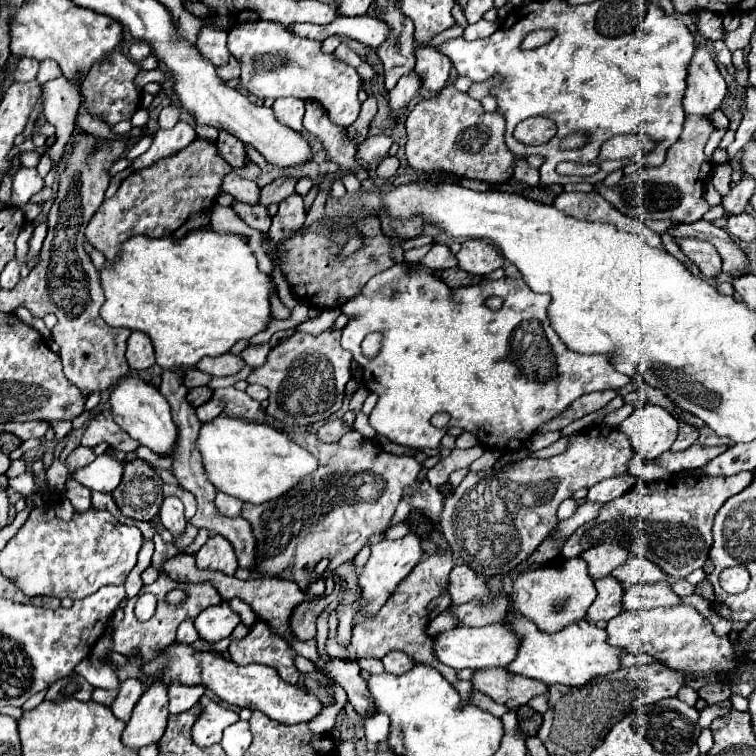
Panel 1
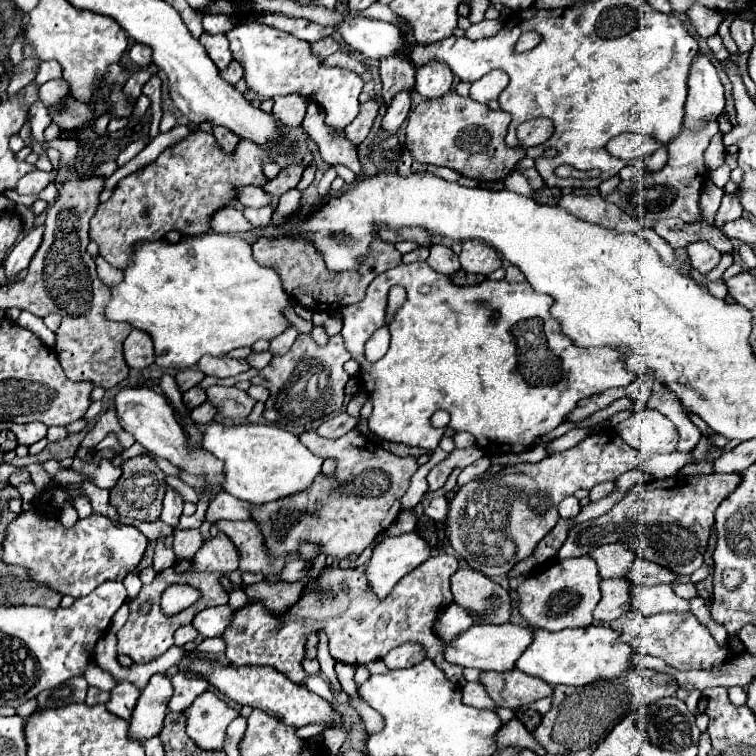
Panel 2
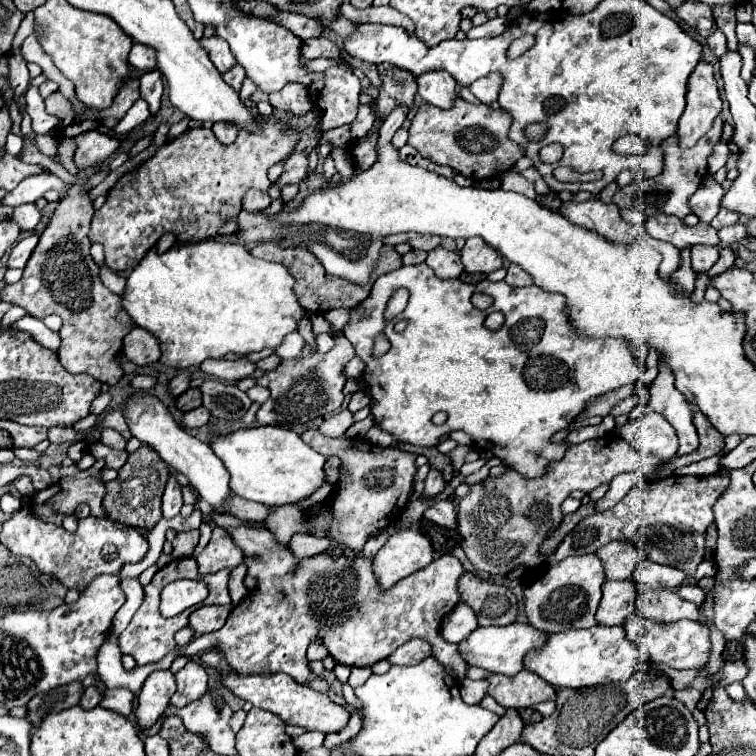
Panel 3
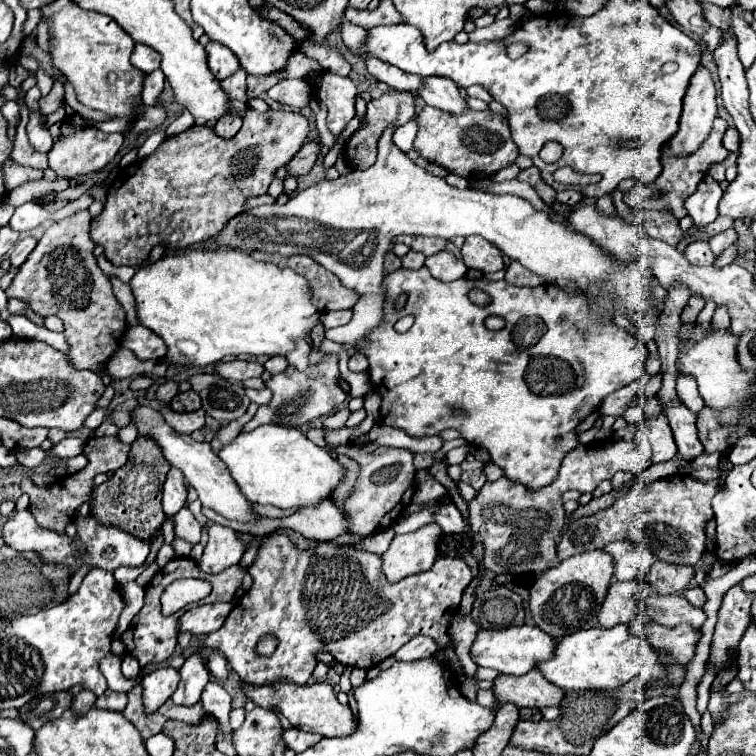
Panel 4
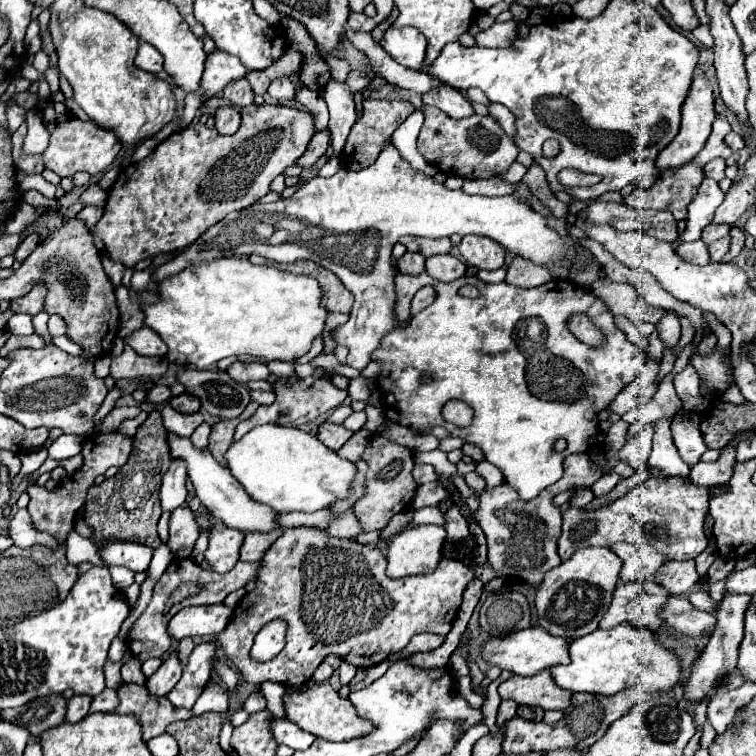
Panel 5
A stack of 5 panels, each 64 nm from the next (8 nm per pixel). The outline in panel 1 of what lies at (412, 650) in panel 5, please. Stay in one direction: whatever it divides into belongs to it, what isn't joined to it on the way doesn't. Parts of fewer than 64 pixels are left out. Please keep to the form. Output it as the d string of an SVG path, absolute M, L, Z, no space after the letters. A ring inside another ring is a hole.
M394 650L394 652L386 654L382 658L382 664L384 664L384 672L388 672L388 674L404 674L414 666L412 658L408 654L400 652L400 650Z

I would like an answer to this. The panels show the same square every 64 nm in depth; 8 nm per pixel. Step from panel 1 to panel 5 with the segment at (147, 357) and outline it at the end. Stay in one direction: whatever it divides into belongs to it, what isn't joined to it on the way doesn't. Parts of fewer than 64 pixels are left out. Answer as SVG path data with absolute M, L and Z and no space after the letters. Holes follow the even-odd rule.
M142 326L140 330L132 332L130 336L124 338L124 342L130 344L134 348L134 352L140 356L160 356L160 358L166 356L164 340L148 326Z

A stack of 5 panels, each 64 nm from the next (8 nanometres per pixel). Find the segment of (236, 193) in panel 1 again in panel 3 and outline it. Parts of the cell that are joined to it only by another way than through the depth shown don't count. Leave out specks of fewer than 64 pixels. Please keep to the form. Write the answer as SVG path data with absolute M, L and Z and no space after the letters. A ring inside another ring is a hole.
M248 190L248 192L244 194L242 208L244 208L244 210L250 210L250 212L254 212L254 210L264 210L264 208L270 206L270 202L272 202L272 198L270 198L268 194L262 194L262 190Z

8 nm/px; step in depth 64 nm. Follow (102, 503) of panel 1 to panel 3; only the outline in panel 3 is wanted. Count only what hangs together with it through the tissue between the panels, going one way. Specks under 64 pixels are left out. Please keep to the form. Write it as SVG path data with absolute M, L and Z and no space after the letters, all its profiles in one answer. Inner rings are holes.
M18 476L14 480L14 486L20 492L28 492L32 498L32 508L38 518L44 522L54 522L62 524L62 518L72 514L78 504L86 502L93 509L93 516L98 518L106 517L102 498L104 498L104 486L94 484L94 478L84 478L84 480L68 480L60 484L60 490L34 490L32 482L28 476ZM44 504L44 510L42 510ZM103 508L103 509L102 509Z

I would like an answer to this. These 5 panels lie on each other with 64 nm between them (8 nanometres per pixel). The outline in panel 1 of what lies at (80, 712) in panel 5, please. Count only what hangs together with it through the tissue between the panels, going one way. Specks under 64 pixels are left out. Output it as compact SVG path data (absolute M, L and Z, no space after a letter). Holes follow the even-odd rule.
M96 688L94 694L92 694L92 700L96 700L98 704L104 704L104 706L110 706L116 700L116 694L118 694L118 690L100 690L100 688Z

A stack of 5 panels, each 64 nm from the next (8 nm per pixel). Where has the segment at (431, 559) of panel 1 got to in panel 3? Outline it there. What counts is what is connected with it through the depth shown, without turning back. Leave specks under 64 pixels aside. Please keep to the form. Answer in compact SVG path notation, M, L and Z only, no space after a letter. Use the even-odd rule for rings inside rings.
M242 524L226 530L244 552L248 574L258 580L258 586L230 612L222 630L194 638L186 648L180 648L182 656L190 658L218 642L228 664L240 674L284 672L298 684L306 684L310 678L306 648L314 638L322 638L330 656L344 666L372 666L388 658L404 642L424 638L432 646L432 656L446 672L458 682L464 680L466 666L460 662L460 654L456 654L456 644L446 642L440 634L444 616L460 602L456 582L464 568L458 558L450 554L440 556L428 568L406 576L382 592L372 574L370 558L348 560L338 556L336 560L332 554L322 552L298 560L290 548L278 546L266 528Z

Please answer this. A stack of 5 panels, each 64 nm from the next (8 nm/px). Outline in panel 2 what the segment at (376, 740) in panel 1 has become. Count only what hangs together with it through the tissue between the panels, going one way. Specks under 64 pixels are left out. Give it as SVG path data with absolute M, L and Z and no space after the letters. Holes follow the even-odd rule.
M349 697L349 702L356 709L356 712L360 714L360 718L362 718L362 722L364 722L368 734L380 732L380 728L382 728L380 724L384 724L384 722L382 722L384 718L382 718L376 710L372 710L368 703L361 698Z

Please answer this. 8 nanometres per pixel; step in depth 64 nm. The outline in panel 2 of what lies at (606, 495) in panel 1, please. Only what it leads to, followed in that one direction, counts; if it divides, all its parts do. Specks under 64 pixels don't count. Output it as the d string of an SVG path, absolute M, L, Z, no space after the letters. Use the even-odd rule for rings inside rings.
M600 482L590 490L590 500L596 502L600 498L606 498L606 496L610 496L614 492L614 488L616 488L616 482Z

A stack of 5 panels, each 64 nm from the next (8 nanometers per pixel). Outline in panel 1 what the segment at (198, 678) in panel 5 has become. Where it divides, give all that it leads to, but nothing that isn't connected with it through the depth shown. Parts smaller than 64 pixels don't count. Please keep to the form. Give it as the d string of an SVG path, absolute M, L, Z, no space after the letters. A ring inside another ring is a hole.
M172 684L168 688L168 696L170 696L170 714L180 714L180 712L186 712L190 710L198 700L200 696L204 694L206 690L202 686L182 686L182 684Z

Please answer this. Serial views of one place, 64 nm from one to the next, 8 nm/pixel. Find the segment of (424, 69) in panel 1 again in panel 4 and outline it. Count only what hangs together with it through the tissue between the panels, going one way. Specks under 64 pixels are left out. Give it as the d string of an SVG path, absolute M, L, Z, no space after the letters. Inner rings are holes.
M426 76L418 96L424 98L428 106L440 108L450 114L460 114L466 110L466 100L460 96L456 82L444 76Z

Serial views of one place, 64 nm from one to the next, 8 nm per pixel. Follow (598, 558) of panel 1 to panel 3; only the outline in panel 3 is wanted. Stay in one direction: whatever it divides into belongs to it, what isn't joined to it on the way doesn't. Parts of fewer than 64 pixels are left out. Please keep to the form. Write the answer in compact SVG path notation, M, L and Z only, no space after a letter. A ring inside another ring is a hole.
M610 542L598 548L596 556L602 560L604 574L608 580L632 578L636 562L642 560L642 554L634 546L628 546L628 542Z

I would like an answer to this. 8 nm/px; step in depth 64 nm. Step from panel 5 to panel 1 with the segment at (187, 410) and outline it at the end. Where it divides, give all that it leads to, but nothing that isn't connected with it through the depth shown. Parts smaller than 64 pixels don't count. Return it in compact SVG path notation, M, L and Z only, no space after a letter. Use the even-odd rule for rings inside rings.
M202 386L202 388L192 388L190 392L188 392L188 402L192 404L192 406L202 406L204 402L208 402L212 398L212 390L208 388L208 386Z

